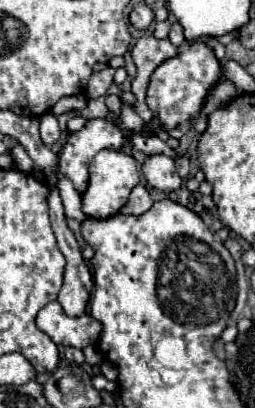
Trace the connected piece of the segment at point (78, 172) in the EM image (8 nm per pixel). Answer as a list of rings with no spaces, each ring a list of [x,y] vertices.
[[[89,120],[79,132],[73,132],[67,138],[61,152],[61,172],[73,182],[77,192],[83,192],[87,188],[87,168],[93,156],[103,148],[119,150],[127,136],[129,130],[109,126],[109,120]]]

